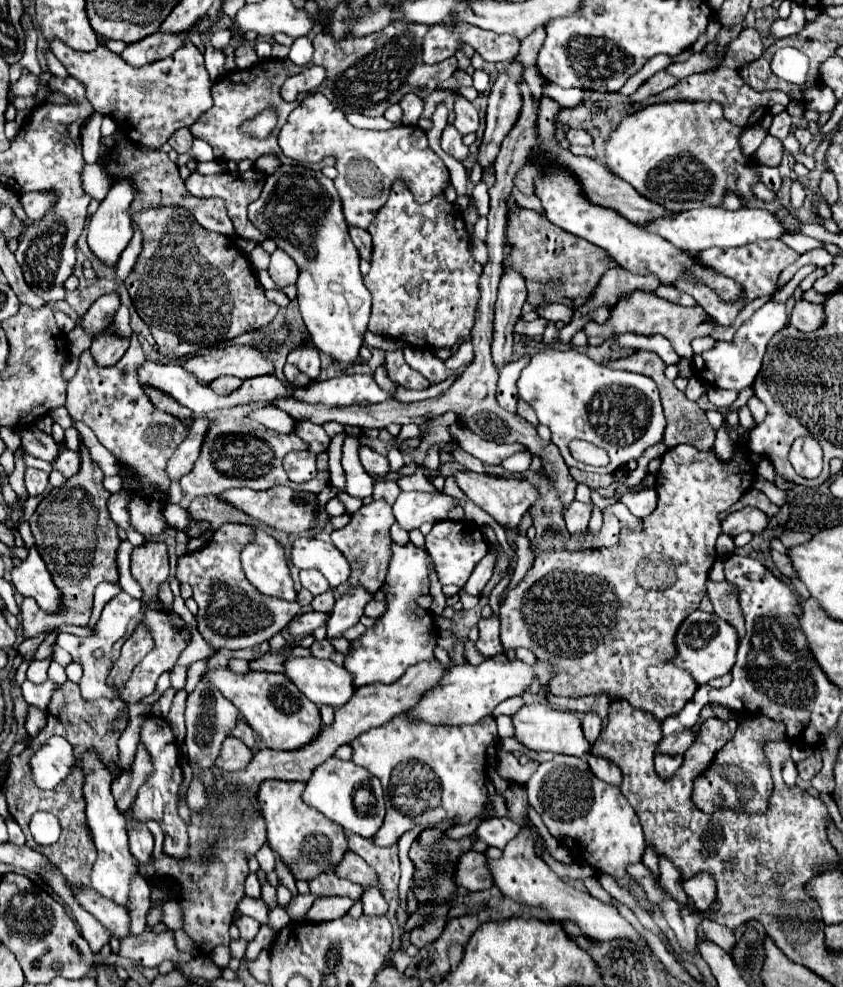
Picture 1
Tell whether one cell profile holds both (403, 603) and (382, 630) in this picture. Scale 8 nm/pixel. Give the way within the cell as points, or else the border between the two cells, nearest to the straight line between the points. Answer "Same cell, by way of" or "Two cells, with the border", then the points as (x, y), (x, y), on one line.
Same cell, by way of (384, 634), (380, 632)

